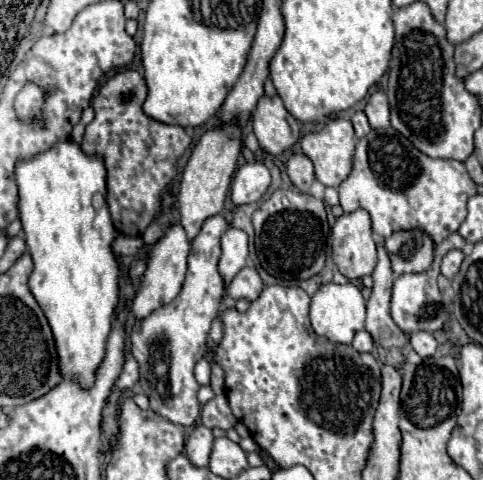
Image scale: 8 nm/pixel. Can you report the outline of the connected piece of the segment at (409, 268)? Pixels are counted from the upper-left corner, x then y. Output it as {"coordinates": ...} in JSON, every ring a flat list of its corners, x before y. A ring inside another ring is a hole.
{"coordinates":[[422,230,394,232,390,238,386,238,384,248,392,262,394,276,424,272,434,260,434,242]]}

